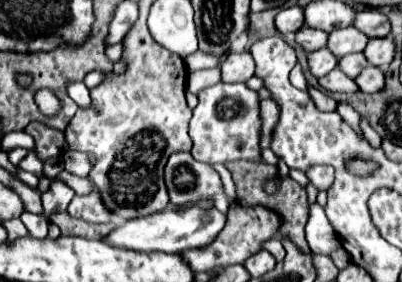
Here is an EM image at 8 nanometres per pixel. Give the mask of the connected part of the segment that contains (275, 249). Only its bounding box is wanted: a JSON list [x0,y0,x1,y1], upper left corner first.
[262,239,284,261]

